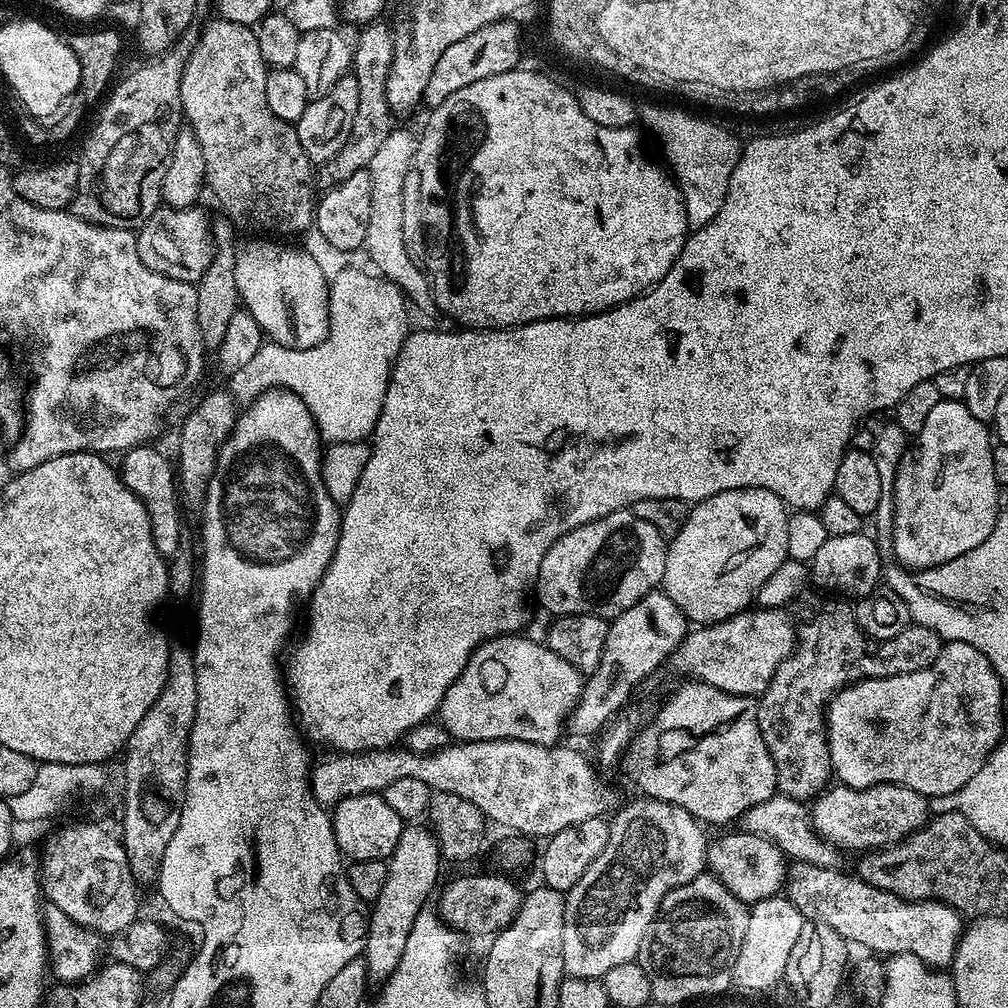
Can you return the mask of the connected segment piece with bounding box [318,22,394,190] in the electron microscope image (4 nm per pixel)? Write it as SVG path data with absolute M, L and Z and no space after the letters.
M369 22L363 25L359 29L360 37L354 40L350 72L358 82L358 111L354 114L346 146L342 146L342 150L338 150L338 154L334 154L334 158L330 158L319 169L318 184L319 187L321 184L321 189L327 190L334 184L346 182L346 178L358 174L358 170L368 169L374 154L382 147L386 134L394 127L394 114L389 111L386 102L386 78L388 67L394 58L394 38L391 27L387 23L380 23Z

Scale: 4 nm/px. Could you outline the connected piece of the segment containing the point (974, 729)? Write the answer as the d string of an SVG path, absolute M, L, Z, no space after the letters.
M957 640L947 641L934 663L922 670L845 686L829 700L826 709L828 750L835 779L840 779L837 781L845 788L897 784L925 798L952 796L982 770L997 744L1005 739L1004 692L1006 686L986 654Z

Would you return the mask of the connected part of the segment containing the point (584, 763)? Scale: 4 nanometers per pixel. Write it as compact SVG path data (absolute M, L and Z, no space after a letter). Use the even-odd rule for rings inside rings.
M470 740L449 743L431 754L405 750L400 746L373 748L370 752L339 753L331 757L332 760L311 769L309 784L315 800L325 808L332 808L346 797L367 792L383 793L384 788L390 786L390 782L398 782L398 778L422 778L433 793L449 792L474 802L474 806L478 806L491 823L493 820L504 828L513 828L516 831L513 833L526 838L547 838L558 834L558 830L566 830L566 826L586 822L586 818L604 816L617 807L615 790L592 769L591 762L572 748L560 747L521 740Z

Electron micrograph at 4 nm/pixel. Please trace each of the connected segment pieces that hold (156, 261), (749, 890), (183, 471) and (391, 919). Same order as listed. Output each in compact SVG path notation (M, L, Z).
M161 206L136 232L138 258L150 270L174 280L195 285L212 260L213 243L210 239L210 216L200 206L169 208Z
M743 830L728 832L709 843L706 868L711 875L720 879L722 886L726 886L730 894L734 894L743 904L749 906L758 903L762 898L777 895L786 884L784 853L778 846L774 846L774 842Z
M231 391L208 392L196 409L184 420L180 428L180 468L178 464L178 488L184 491L188 504L203 505L210 478L216 469L216 455L230 432L230 425L238 412L238 404Z
M420 822L409 823L405 827L394 854L389 856L386 861L388 866L386 882L382 886L382 892L378 894L371 905L370 915L368 916L368 939L364 941L362 953L362 959L368 963L369 973L381 972L381 974L387 974L393 972L398 966L398 962L402 958L402 950L406 950L406 938L410 936L410 930L414 926L414 918L418 918L418 914L427 905L424 903L427 902L428 895L432 891L434 891L433 893L437 891L436 879L440 876L440 864L442 865L440 842L427 827L424 829L422 825L423 823Z

